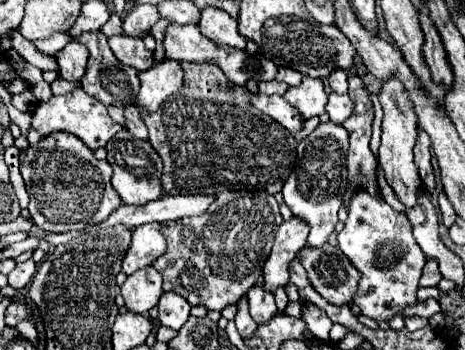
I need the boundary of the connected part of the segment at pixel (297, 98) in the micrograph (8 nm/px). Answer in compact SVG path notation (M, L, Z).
M303 76L303 82L297 88L289 88L283 98L305 118L321 116L325 112L327 104L327 90L323 80L317 78L307 78Z

